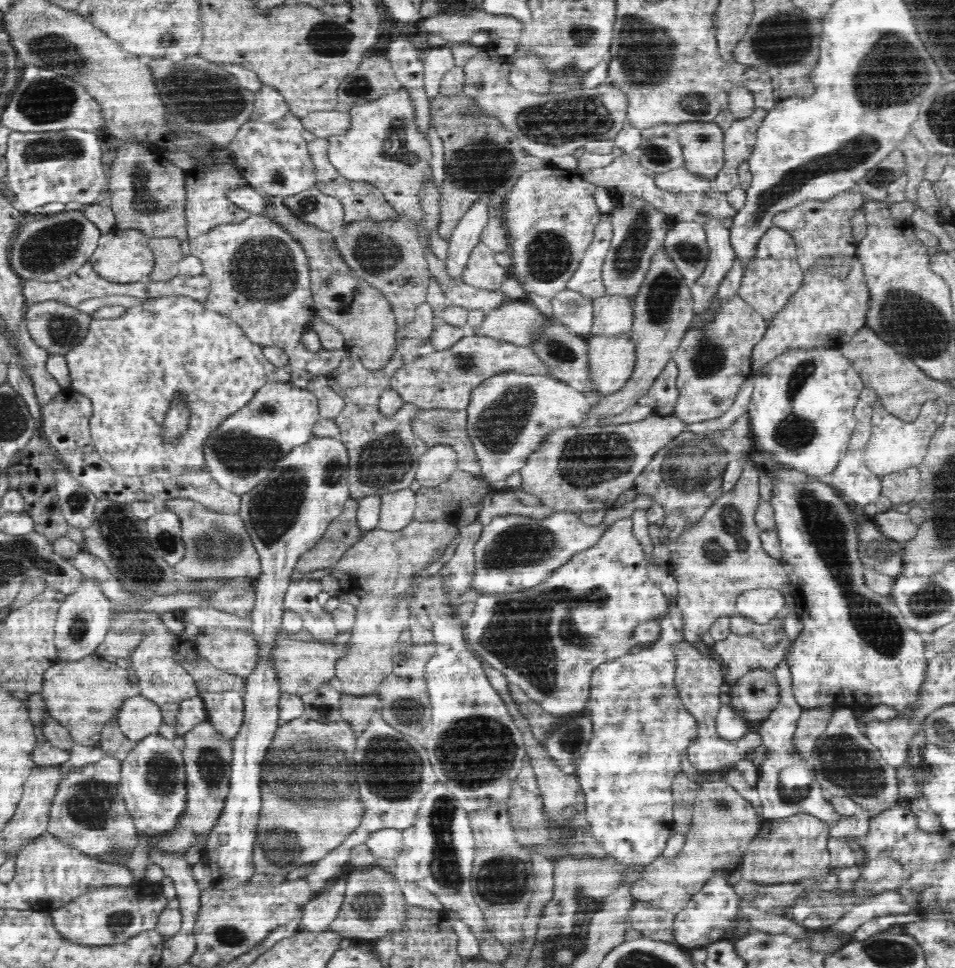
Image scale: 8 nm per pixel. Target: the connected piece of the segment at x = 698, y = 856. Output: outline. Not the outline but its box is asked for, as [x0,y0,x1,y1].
[632,776,758,914]

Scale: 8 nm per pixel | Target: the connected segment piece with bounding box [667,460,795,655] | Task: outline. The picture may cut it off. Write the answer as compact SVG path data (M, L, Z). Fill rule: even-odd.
M758 460L742 461L742 476L736 486L728 492L723 492L720 498L706 510L706 514L696 522L682 530L682 534L670 541L670 560L667 569L675 578L679 587L680 598L678 607L684 614L684 638L702 654L712 652L701 637L709 632L710 625L718 616L736 614L737 598L754 588L773 588L786 592L788 612L794 612L794 598L790 595L788 576L780 559L770 558L763 549L760 532L754 520L754 512L762 501L758 491L758 476L763 467ZM740 552L740 554L734 554Z

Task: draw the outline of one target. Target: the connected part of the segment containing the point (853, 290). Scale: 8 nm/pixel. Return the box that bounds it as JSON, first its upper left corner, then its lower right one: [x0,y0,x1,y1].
[751,256,871,374]

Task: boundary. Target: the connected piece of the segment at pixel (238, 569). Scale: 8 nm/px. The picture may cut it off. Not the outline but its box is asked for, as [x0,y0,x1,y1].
[159,498,261,581]

